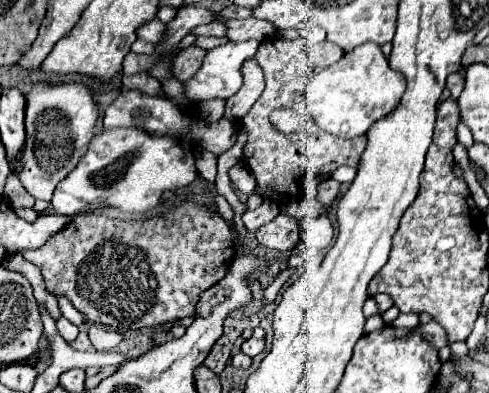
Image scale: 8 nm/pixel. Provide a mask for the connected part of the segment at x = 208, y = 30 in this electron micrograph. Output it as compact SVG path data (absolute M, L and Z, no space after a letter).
M214 20L207 25L202 25L193 29L191 33L197 36L224 37L226 36L226 31L227 29L223 23Z

